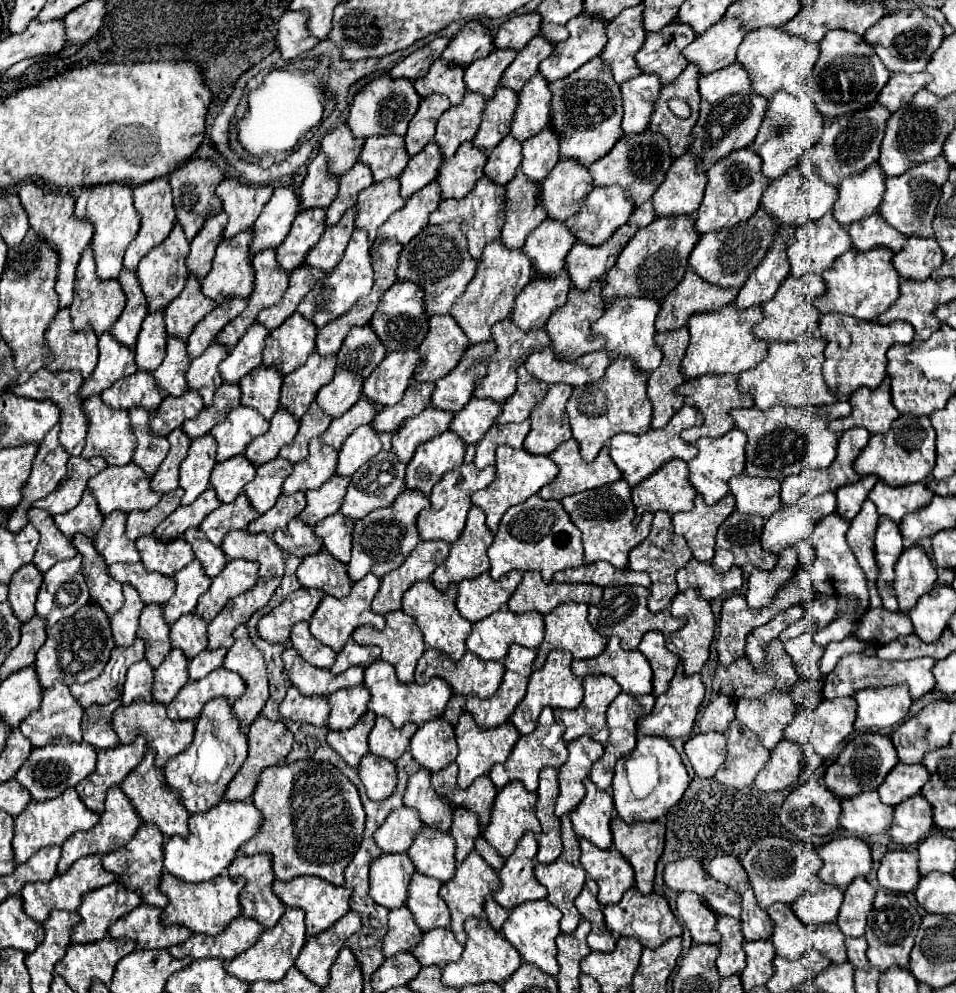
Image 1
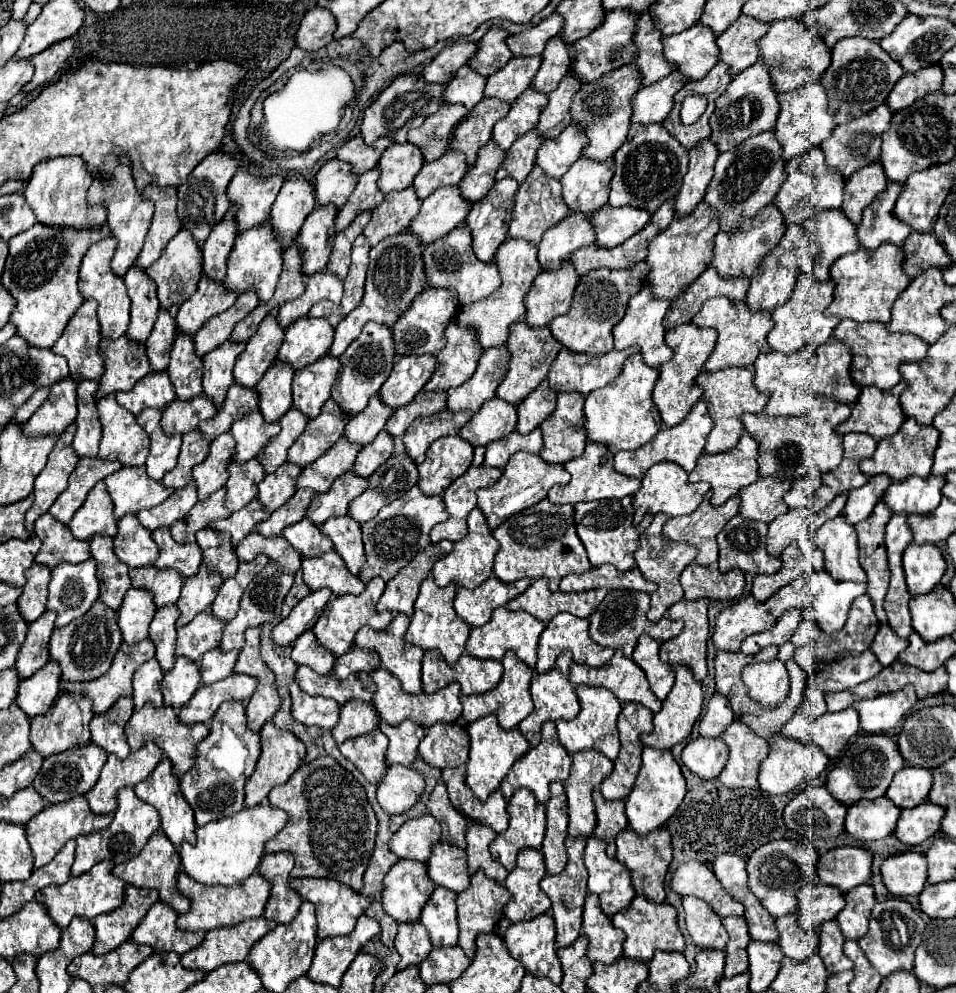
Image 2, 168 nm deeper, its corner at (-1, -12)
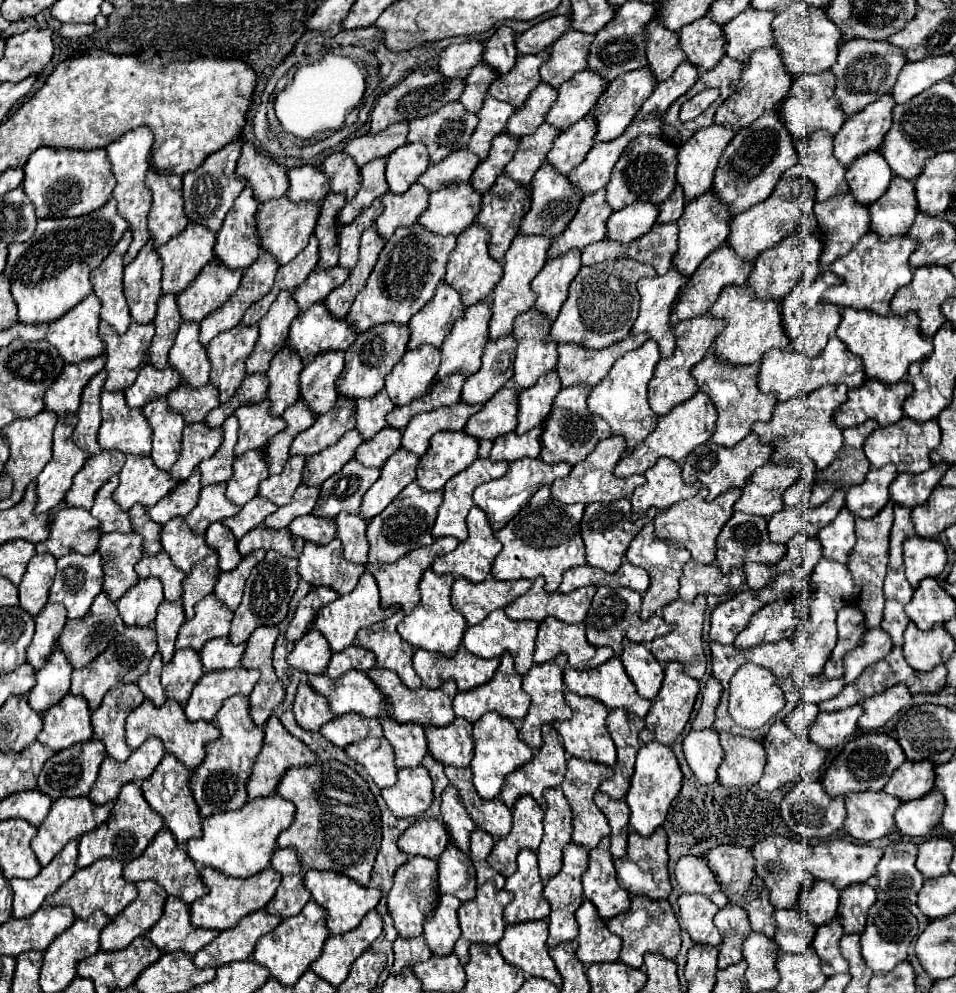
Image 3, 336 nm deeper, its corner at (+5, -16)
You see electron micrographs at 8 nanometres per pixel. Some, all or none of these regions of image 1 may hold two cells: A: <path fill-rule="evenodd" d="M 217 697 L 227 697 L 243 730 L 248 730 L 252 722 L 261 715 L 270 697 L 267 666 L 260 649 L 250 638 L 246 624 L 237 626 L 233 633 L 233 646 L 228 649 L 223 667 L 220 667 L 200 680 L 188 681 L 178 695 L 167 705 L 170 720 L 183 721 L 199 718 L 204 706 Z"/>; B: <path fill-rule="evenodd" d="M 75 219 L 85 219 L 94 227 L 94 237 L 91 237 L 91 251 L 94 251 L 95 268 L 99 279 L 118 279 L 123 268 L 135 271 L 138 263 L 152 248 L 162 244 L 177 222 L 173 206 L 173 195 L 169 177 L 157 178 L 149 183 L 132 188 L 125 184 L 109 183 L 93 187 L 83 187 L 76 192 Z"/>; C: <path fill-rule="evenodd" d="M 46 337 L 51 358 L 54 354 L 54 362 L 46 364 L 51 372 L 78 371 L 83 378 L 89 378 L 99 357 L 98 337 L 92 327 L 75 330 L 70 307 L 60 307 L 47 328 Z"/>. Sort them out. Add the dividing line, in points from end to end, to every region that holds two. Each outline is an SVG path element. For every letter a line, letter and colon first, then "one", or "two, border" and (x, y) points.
A: two, border (222, 667), (234, 671), (246, 685), (245, 689), (232, 704)
B: two, border (133, 188), (133, 205), (140, 216), (140, 225), (137, 233), (123, 253), (123, 267)
C: one

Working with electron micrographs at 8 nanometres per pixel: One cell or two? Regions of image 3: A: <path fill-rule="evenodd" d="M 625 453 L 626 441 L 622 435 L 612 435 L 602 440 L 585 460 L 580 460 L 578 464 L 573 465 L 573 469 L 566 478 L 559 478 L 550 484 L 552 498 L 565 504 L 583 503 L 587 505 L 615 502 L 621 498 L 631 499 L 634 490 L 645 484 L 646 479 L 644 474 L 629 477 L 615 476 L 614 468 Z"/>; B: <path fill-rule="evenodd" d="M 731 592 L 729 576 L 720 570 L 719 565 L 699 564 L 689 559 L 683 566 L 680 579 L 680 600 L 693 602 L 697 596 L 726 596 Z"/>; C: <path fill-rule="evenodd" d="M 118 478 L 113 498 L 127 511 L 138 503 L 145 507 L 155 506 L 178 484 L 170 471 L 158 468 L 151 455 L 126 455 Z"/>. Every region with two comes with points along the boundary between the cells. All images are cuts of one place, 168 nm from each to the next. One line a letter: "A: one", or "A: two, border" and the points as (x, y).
A: one
B: one
C: one

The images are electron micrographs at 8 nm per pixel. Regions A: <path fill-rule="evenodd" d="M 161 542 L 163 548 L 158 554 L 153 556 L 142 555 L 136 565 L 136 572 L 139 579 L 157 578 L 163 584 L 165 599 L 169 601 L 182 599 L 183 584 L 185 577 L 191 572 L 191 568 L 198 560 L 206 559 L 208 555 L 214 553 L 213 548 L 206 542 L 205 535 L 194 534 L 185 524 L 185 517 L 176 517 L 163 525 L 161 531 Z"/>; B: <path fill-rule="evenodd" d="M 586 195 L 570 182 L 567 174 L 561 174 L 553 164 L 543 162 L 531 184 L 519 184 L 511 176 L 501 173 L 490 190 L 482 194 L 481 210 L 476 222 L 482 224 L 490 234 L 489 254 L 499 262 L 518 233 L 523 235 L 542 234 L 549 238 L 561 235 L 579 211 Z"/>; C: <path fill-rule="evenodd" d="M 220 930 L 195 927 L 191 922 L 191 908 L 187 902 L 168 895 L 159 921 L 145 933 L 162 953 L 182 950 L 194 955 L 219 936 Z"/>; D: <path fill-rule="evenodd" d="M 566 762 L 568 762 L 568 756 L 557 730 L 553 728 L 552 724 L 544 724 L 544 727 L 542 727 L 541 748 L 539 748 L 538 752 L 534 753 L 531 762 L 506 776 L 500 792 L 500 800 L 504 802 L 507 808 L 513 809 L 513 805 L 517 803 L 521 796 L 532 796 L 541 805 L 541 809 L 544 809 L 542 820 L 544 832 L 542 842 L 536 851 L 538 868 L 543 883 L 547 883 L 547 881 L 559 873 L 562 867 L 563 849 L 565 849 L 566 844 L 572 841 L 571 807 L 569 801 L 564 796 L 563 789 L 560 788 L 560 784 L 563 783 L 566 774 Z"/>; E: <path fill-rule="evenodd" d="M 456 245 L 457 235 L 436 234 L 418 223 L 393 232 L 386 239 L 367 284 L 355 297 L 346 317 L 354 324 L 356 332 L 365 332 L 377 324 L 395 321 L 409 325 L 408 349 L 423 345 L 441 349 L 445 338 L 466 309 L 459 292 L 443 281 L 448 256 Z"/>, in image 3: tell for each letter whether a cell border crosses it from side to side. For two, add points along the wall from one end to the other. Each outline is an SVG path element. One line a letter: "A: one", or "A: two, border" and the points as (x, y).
A: two, border (162, 550), (176, 567), (188, 574)
B: two, border (529, 186), (530, 207), (520, 221), (520, 232)
C: one
D: two, border (559, 787), (551, 786), (543, 792), (545, 800), (544, 809)
E: two, border (442, 279), (437, 284), (432, 297), (407, 322), (408, 324)

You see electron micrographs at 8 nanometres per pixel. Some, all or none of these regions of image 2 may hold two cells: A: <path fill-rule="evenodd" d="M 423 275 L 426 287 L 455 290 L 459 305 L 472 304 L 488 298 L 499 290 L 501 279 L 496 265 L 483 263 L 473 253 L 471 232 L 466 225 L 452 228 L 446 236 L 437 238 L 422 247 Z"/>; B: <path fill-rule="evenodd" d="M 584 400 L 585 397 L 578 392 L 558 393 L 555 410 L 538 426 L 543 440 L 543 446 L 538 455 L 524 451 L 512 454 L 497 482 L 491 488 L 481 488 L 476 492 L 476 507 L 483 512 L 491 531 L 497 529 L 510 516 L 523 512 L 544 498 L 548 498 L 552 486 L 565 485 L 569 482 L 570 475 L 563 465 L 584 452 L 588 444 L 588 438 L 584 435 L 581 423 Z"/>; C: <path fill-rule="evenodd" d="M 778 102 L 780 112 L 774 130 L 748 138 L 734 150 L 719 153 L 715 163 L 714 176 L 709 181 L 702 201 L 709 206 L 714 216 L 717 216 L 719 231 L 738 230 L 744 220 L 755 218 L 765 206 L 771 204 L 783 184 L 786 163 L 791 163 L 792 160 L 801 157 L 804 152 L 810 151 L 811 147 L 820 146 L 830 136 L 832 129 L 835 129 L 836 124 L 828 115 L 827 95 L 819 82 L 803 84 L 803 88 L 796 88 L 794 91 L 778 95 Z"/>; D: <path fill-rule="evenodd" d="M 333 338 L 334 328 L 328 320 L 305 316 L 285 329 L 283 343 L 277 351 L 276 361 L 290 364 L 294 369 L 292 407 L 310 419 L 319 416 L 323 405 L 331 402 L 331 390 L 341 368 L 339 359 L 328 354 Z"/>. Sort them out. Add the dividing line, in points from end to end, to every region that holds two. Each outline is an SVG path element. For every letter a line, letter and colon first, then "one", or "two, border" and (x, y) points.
A: one
B: two, border (537, 455), (544, 461), (560, 463), (562, 465)
C: two, border (774, 130), (774, 137), (781, 149), (781, 159), (785, 163)
D: two, border (327, 354), (310, 363), (294, 371)

